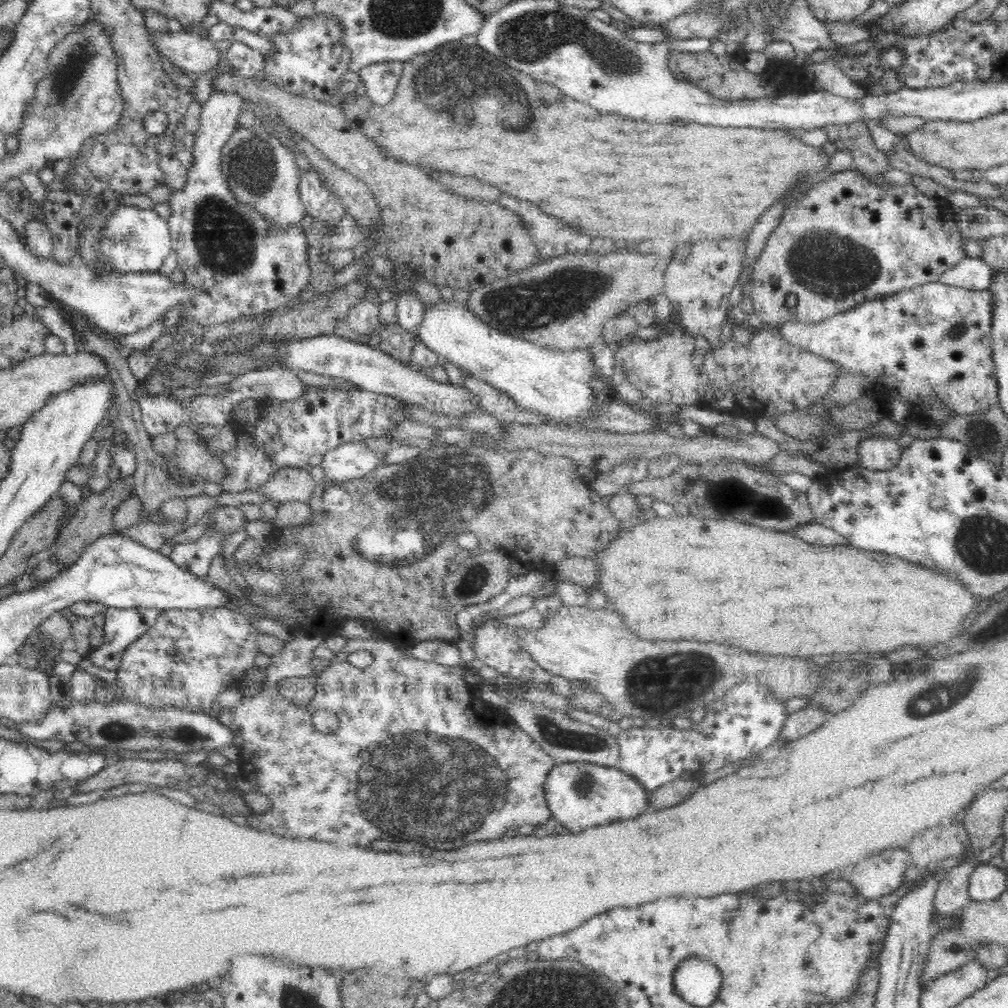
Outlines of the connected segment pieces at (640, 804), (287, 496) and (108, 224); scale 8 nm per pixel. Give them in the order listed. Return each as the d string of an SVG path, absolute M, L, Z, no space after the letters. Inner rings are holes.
M586 761L558 763L546 777L545 799L560 829L567 832L610 824L624 818L636 818L649 806L649 791L636 779L617 767Z
M285 467L257 488L276 502L300 501L311 503L314 500L316 485L312 476L302 468Z
M124 205L105 218L97 259L118 274L158 272L172 250L171 232L166 219L160 217L154 209L141 210L138 207Z

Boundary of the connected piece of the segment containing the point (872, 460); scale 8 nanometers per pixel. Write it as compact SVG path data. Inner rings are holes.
M872 437L859 442L859 464L870 471L892 471L899 466L903 448L892 438Z

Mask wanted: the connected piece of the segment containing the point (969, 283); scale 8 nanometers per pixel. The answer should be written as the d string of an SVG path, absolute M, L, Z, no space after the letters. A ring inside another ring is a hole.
M966 257L959 260L940 277L940 282L968 290L986 290L993 282L995 270L981 257Z

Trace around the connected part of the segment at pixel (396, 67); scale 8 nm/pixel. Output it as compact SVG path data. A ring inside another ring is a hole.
M381 61L370 64L359 71L365 86L365 94L374 105L388 104L396 92L405 63L402 61Z

